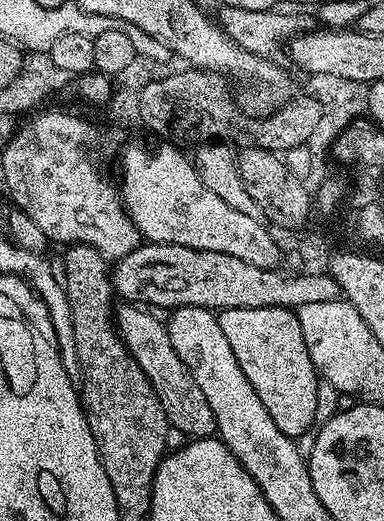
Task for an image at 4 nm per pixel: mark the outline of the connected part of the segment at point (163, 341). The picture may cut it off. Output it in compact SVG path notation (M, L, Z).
M123 302L114 309L113 319L129 354L133 354L145 378L149 378L157 394L157 402L161 402L161 410L165 410L168 425L174 431L176 428L177 431L184 432L184 437L187 438L214 437L216 430L213 410L209 410L209 402L205 402L201 386L193 382L193 374L189 374L185 362L181 362L177 350L173 350L173 342L169 342L166 323L154 315L158 316L154 311Z

